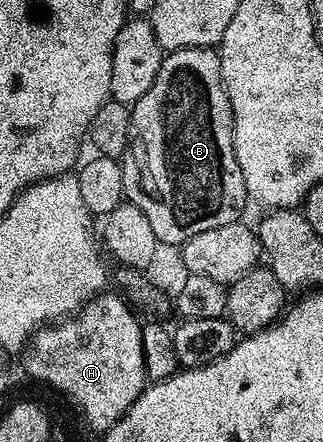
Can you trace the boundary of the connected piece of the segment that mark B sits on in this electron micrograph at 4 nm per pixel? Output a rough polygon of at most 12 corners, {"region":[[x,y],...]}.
{"region":[[217,49],[130,106],[125,201],[163,247],[243,217]]}

